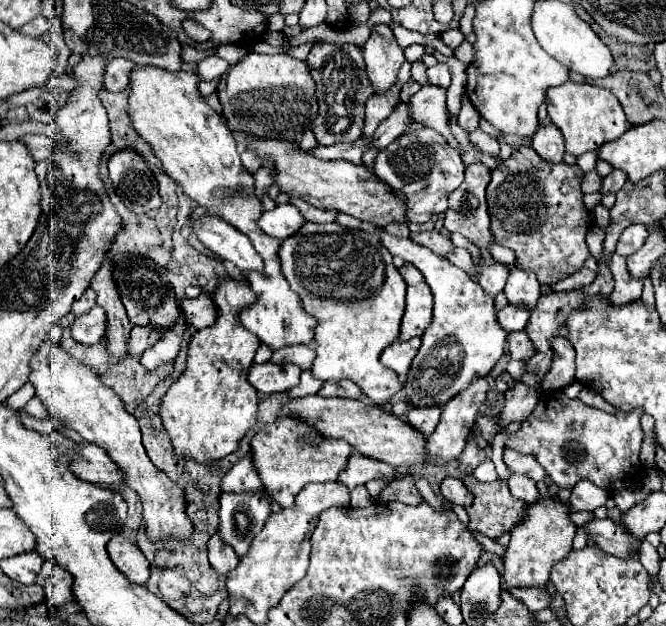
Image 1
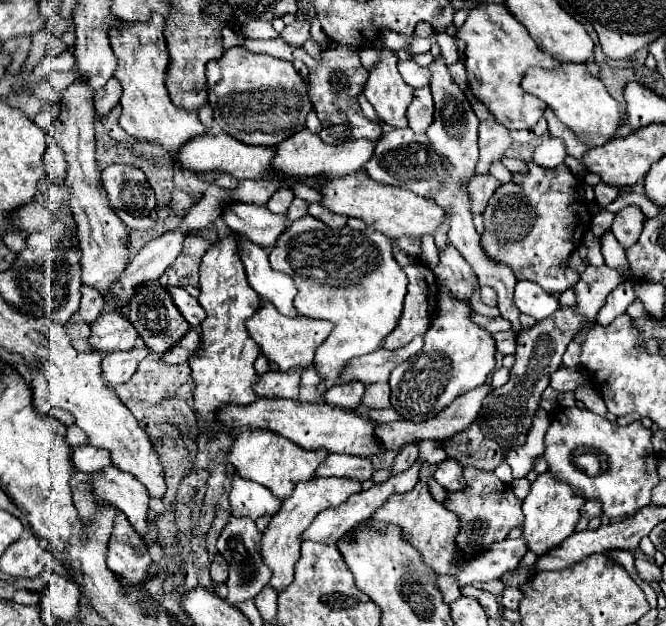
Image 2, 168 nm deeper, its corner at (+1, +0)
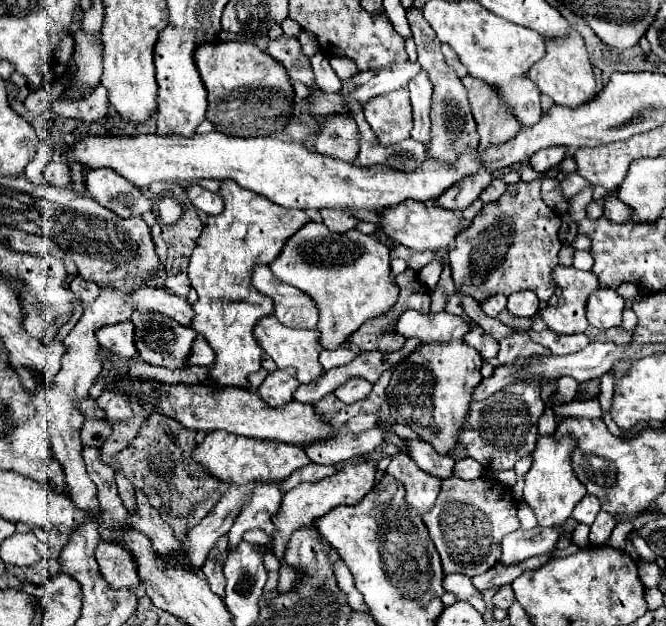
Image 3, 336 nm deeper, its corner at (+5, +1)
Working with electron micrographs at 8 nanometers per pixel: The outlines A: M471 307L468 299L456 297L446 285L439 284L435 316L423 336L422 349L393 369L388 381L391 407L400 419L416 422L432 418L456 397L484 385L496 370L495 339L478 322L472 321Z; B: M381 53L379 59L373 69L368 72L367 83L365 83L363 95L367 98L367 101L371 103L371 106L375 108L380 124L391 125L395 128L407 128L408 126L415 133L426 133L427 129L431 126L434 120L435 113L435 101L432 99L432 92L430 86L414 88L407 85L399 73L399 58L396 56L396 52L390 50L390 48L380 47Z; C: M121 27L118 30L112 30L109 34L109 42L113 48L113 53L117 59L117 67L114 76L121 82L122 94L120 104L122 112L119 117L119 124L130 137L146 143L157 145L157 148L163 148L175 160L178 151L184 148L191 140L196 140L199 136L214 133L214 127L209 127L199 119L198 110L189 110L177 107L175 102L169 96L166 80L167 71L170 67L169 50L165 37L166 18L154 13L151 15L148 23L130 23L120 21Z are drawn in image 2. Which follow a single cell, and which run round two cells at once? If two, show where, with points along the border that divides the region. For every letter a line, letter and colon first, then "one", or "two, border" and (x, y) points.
A: one
B: two, border (414, 88), (412, 98), (405, 112), (408, 125)
C: one

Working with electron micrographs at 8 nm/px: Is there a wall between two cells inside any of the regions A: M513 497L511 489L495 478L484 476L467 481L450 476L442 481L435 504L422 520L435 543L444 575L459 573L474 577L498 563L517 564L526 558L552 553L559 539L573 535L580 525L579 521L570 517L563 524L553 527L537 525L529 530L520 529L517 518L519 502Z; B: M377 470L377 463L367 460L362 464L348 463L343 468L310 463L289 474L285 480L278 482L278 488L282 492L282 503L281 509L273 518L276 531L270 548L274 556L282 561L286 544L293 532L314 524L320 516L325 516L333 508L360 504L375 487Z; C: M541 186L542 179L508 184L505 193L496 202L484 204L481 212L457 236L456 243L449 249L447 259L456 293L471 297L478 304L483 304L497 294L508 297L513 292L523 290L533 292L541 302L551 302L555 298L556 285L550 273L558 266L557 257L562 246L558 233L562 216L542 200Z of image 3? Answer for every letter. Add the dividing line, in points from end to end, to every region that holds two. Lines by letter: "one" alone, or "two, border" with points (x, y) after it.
A: two, border (519, 529), (517, 528), (509, 532), (501, 540), (499, 562)
B: two, border (338, 468), (331, 475), (325, 475), (316, 481), (301, 482), (282, 495)
C: one

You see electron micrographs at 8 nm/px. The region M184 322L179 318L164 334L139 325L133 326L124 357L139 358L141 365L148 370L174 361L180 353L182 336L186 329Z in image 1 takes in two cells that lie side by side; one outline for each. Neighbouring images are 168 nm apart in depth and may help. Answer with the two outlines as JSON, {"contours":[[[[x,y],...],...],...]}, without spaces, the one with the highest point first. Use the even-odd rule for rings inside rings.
{"contours":[[[[179,318],[174,326],[171,326],[169,330],[162,334],[161,339],[156,341],[155,345],[151,345],[150,348],[144,351],[144,354],[139,357],[144,368],[148,370],[156,369],[159,365],[176,359],[176,355],[180,353],[182,336],[186,329],[184,322],[182,318]]],[[[135,325],[130,330],[130,338],[126,350],[125,358],[139,358],[146,349],[155,345],[156,341],[161,339],[160,331],[153,331],[139,325]]]]}

